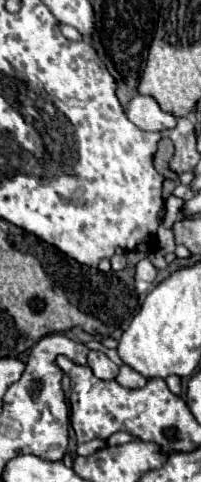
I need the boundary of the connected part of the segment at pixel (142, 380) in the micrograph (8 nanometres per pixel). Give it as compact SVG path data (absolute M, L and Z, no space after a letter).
M121 366L119 368L119 374L117 374L117 378L115 378L121 386L125 386L125 388L143 388L145 384L147 384L147 378L145 376L141 376L141 374L137 374L133 368L129 368L129 366Z

